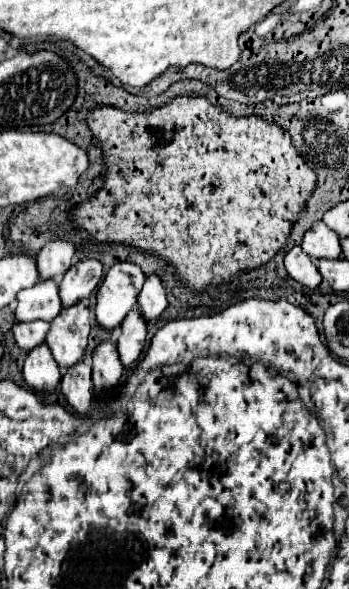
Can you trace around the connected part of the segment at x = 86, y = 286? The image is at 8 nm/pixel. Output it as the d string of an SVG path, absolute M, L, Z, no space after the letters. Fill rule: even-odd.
M80 260L76 262L60 282L62 306L68 308L78 300L84 300L92 294L102 278L102 264L98 260Z

